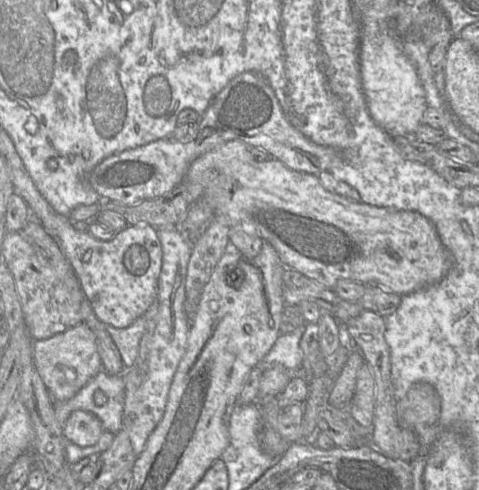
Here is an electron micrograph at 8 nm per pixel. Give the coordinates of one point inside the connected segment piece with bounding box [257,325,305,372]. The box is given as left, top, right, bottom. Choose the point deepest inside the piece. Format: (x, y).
(286, 351)

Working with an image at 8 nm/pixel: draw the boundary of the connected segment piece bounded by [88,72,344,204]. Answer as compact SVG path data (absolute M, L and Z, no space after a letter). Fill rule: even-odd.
M244 72L229 81L198 124L198 134L189 142L166 138L103 159L88 174L89 183L106 201L135 204L154 199L181 185L195 159L232 140L260 148L292 170L315 175L344 161L339 149L314 143L289 123L268 80L257 72Z

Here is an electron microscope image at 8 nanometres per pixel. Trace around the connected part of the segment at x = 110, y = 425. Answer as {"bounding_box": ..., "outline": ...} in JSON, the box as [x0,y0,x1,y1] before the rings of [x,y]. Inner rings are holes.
{"bounding_box":[56,369,126,433],"outline":[[[126,369],[120,375],[109,375],[103,370],[98,372],[83,388],[72,398],[58,407],[56,417],[63,424],[71,412],[82,410],[94,414],[101,421],[104,431],[117,433],[123,428],[124,418],[124,391],[125,391]]]}

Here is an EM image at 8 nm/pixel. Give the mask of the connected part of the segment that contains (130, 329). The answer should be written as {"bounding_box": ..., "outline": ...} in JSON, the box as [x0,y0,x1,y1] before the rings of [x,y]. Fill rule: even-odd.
{"bounding_box":[104,315,145,368],"outline":[[[144,315],[125,328],[105,323],[104,326],[118,348],[125,368],[131,368],[137,358],[140,341],[145,331]]]}

